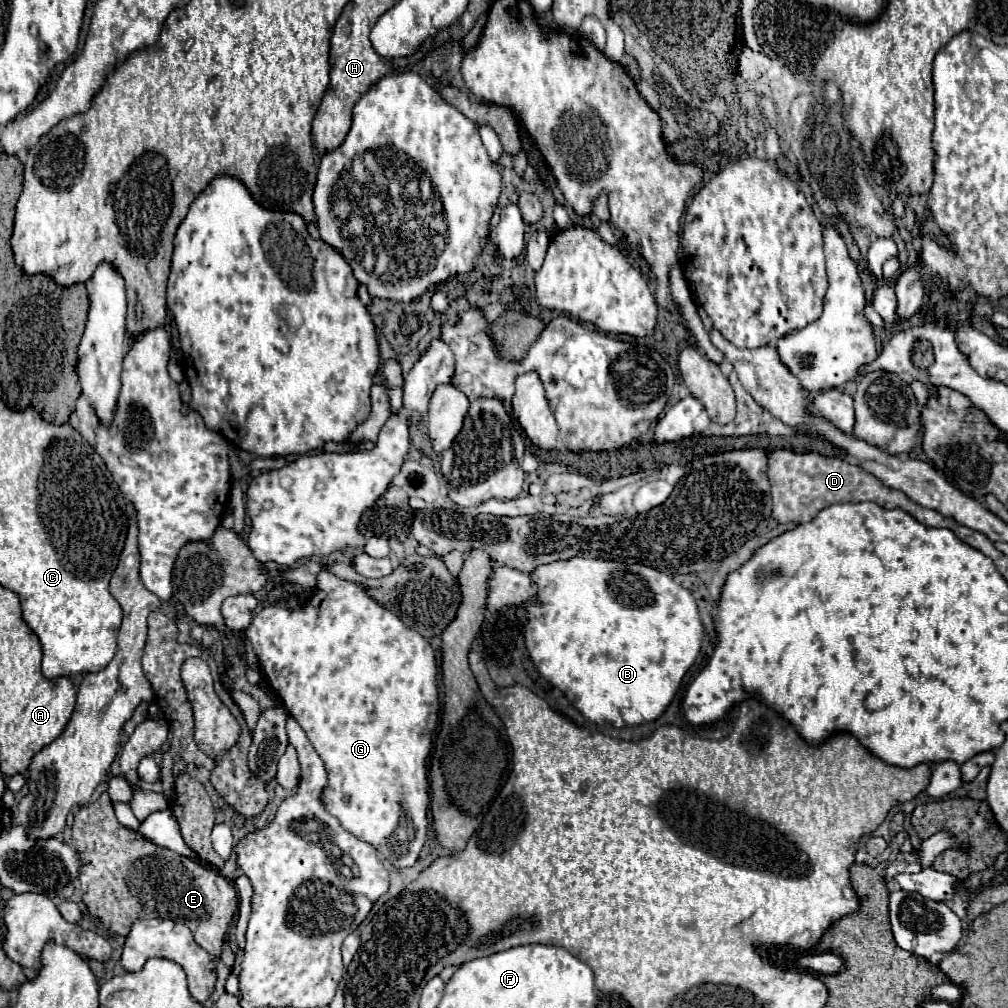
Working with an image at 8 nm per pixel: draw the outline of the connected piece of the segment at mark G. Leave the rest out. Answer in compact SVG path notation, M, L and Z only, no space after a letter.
M326 567L318 573L316 595L312 595L312 599L308 601L306 607L286 609L286 607L270 605L270 607L264 607L262 611L256 613L250 627L246 631L242 631L242 635L238 637L236 653L242 661L244 661L244 651L246 651L246 647L244 647L246 639L252 643L252 649L254 649L254 655L260 663L262 675L266 675L272 689L280 695L286 711L300 723L300 727L306 731L310 743L314 745L316 753L324 759L324 765L328 771L328 787L322 795L322 799L326 803L326 811L330 815L334 815L346 831L350 831L352 835L356 835L358 839L362 839L366 843L372 843L378 849L378 853L394 867L412 867L426 843L428 807L430 807L430 793L428 793L430 783L428 783L426 759L432 749L432 733L438 723L438 707L440 707L438 687L436 687L436 659L434 659L434 649L430 647L430 643L418 631L412 631L410 627L406 627L402 623L402 619L392 609L386 609L384 605L376 603L376 599L372 599L360 585L332 575L332 571Z

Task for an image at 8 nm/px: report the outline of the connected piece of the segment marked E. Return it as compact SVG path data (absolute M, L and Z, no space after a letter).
M102 793L94 803L76 813L72 845L84 863L80 869L82 901L88 913L98 917L112 935L126 937L138 919L174 919L194 933L196 943L212 955L212 961L222 955L230 921L238 907L238 895L230 879L120 825L108 793Z

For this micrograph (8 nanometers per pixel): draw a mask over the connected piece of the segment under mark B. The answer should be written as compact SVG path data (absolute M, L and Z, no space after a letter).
M574 557L568 561L556 561L550 565L540 565L534 569L534 573L530 575L540 593L540 605L532 605L526 603L526 611L528 611L528 627L526 627L526 649L536 665L536 669L540 671L540 675L550 681L554 687L558 687L568 701L592 723L602 723L602 721L610 721L616 727L632 727L632 725L640 725L640 723L648 723L654 721L662 715L662 711L670 705L670 701L674 699L682 677L686 675L686 671L692 667L692 663L696 661L700 647L702 647L702 639L704 639L704 625L700 619L700 611L698 605L692 597L692 593L688 589L684 589L682 585L678 585L672 577L668 577L666 573L634 563L634 565L626 565L622 561L600 561L600 559L582 559L582 557Z

